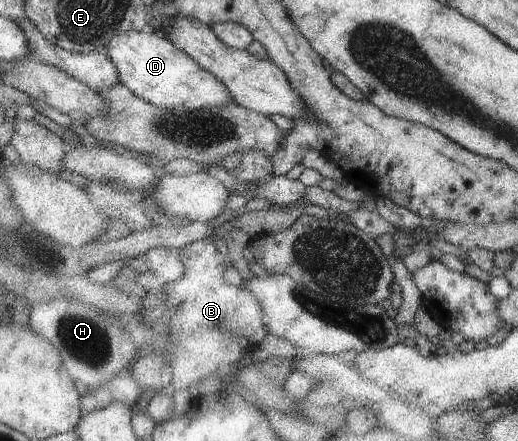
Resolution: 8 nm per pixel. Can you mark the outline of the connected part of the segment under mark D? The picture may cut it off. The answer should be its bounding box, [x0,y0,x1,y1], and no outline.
[105,31,232,116]

